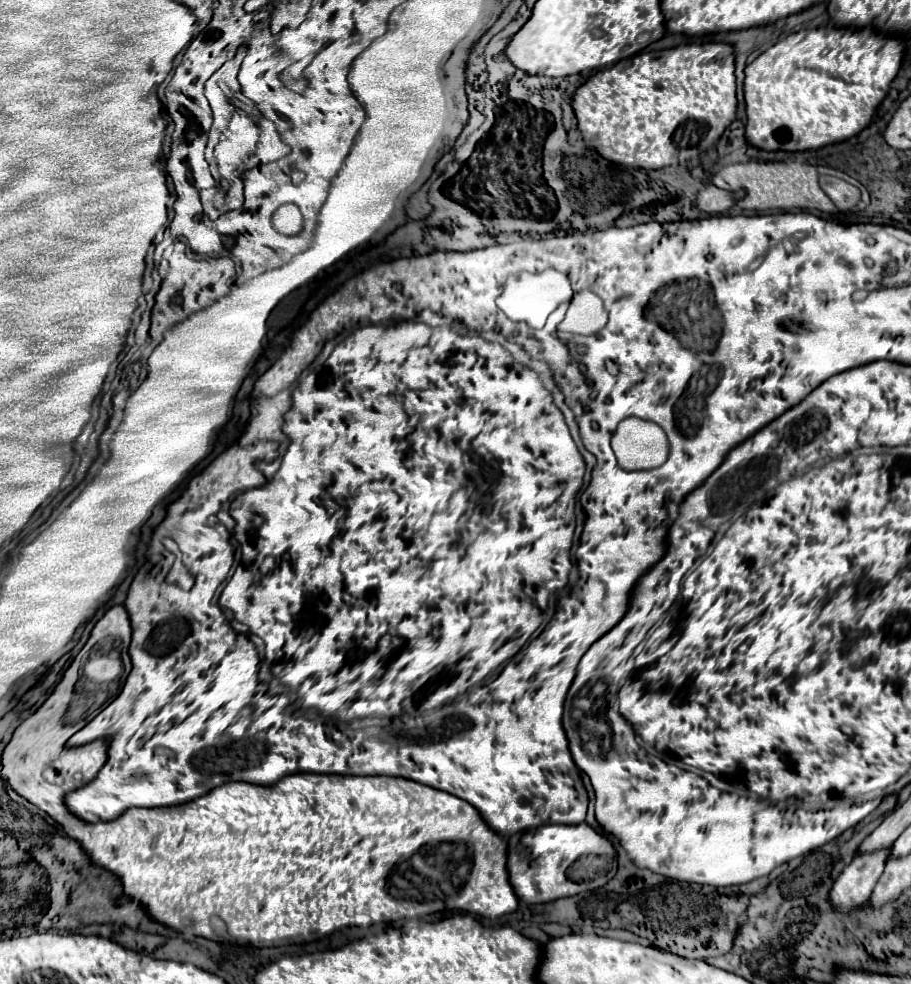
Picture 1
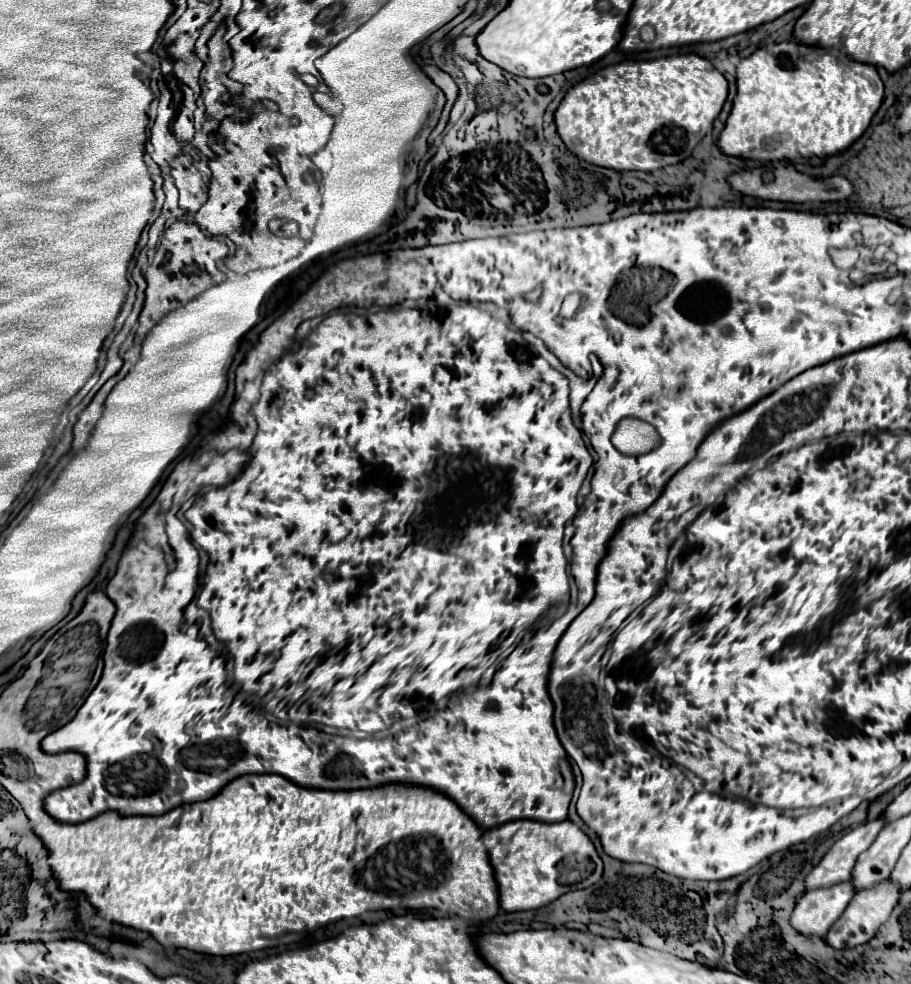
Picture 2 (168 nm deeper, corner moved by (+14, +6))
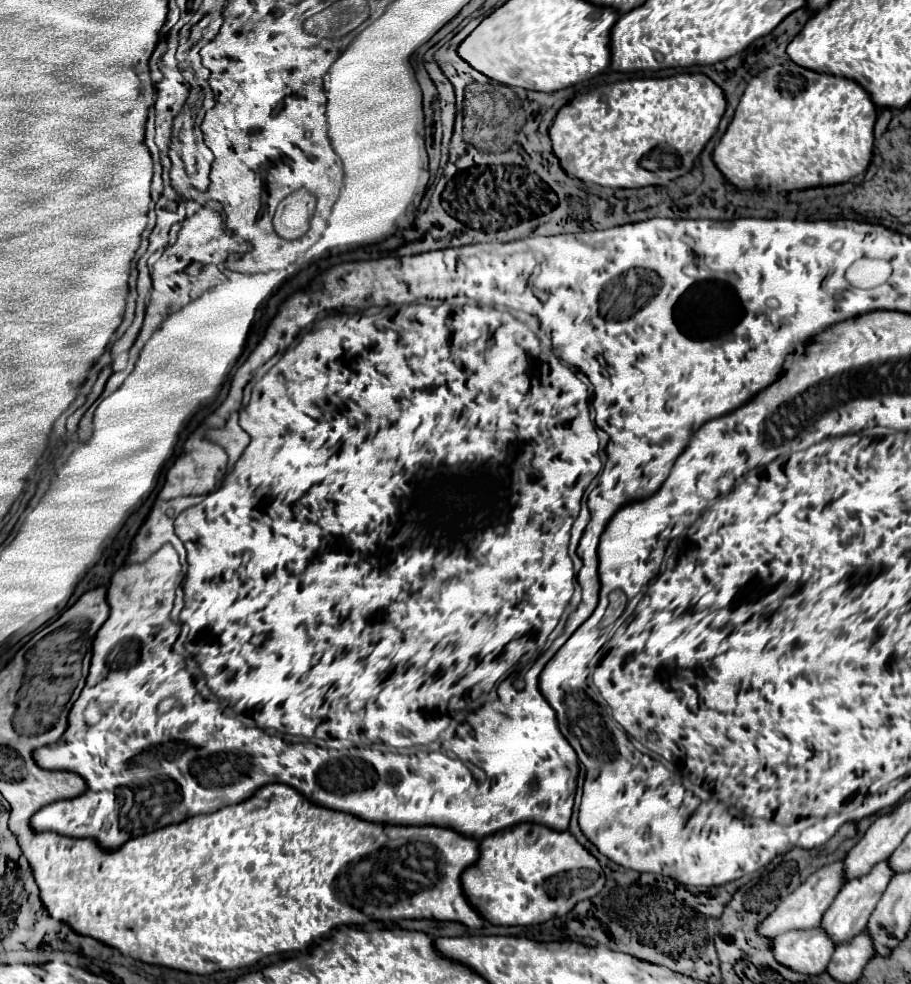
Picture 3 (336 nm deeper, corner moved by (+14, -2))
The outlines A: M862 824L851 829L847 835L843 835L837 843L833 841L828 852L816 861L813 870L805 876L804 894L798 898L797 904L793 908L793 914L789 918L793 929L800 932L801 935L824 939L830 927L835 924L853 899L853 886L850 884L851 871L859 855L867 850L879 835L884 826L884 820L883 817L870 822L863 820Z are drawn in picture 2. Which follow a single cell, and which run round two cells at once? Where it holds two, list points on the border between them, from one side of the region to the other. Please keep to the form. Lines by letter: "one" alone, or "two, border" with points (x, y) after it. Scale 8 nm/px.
A: two, border (849, 880), (826, 887), (804, 892)

